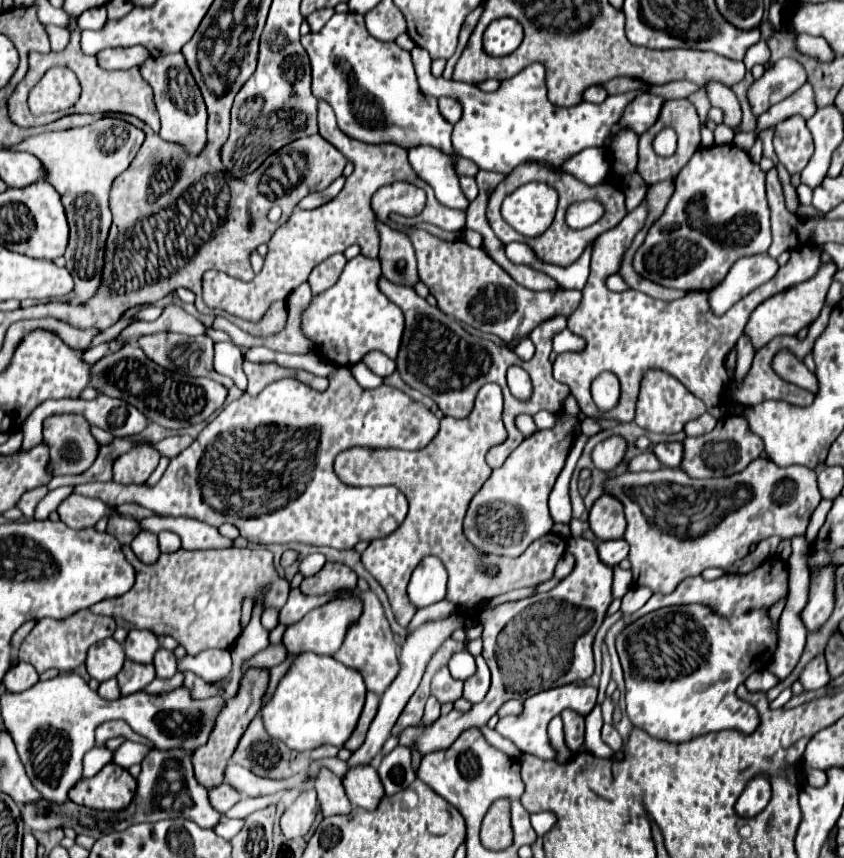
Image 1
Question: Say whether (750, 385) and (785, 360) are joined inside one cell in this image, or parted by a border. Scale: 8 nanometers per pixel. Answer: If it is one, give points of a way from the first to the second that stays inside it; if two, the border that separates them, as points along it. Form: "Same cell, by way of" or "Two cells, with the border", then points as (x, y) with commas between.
Two cells, with the border (782, 349), (773, 358), (772, 369), (784, 381), (793, 383), (815, 394)

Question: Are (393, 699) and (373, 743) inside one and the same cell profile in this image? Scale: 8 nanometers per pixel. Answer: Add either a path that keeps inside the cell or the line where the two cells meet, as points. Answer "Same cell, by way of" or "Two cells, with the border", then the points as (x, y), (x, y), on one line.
Same cell, by way of (381, 721)

